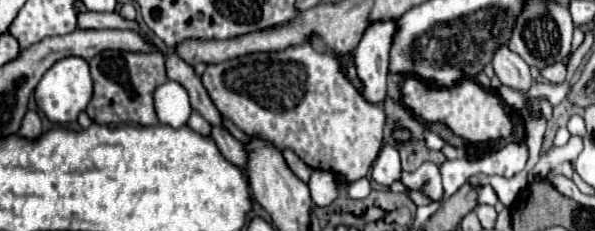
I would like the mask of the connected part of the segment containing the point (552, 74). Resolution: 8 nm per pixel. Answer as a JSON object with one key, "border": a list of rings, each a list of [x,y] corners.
{"border":[[[561,62],[551,64],[551,66],[545,66],[545,68],[541,70],[541,76],[543,76],[543,78],[547,78],[549,82],[557,82],[557,84],[561,84],[561,82],[565,80],[565,74],[567,74],[567,68],[565,68]]]}

